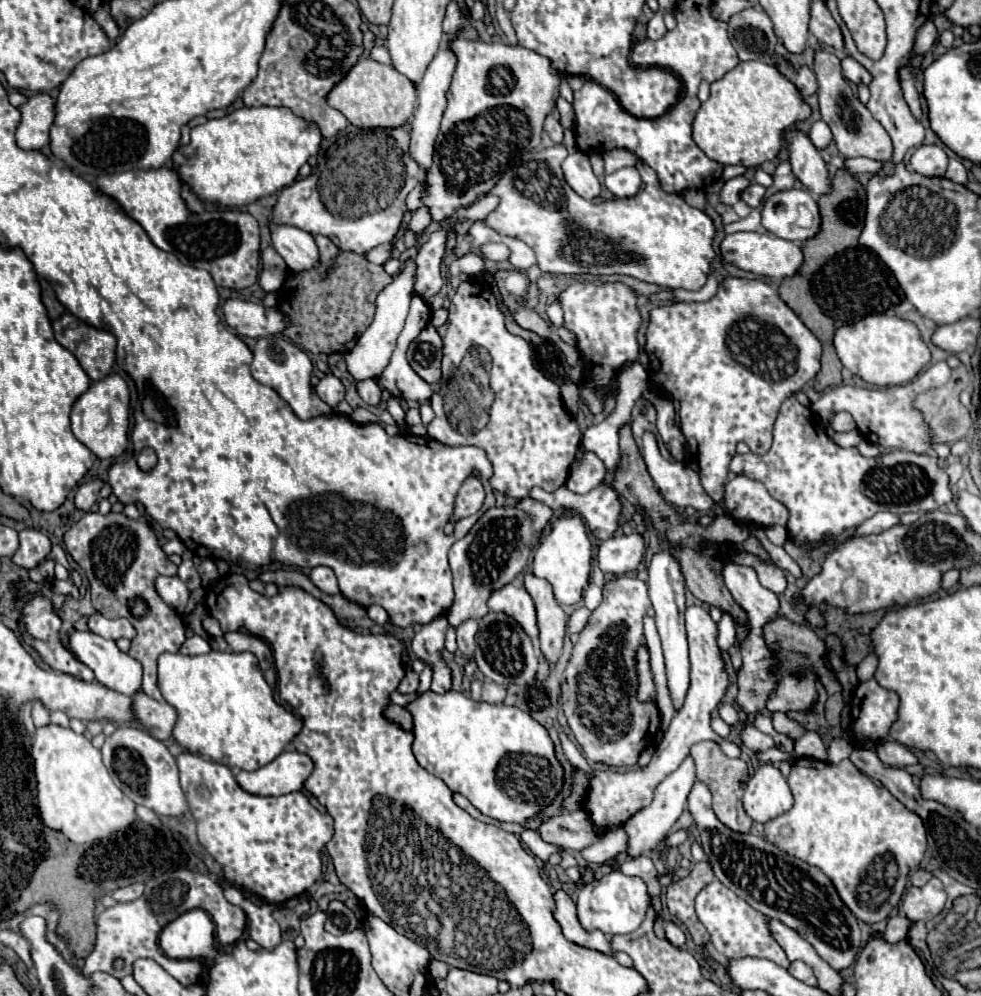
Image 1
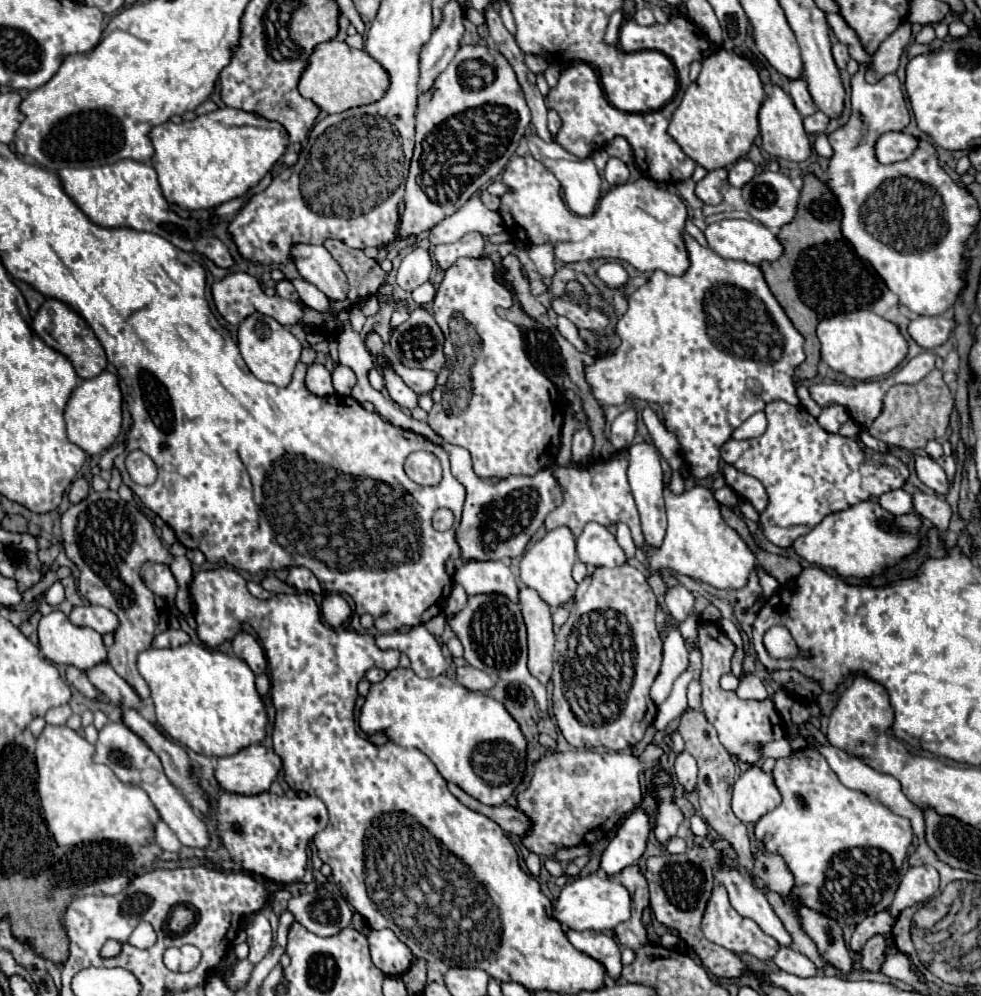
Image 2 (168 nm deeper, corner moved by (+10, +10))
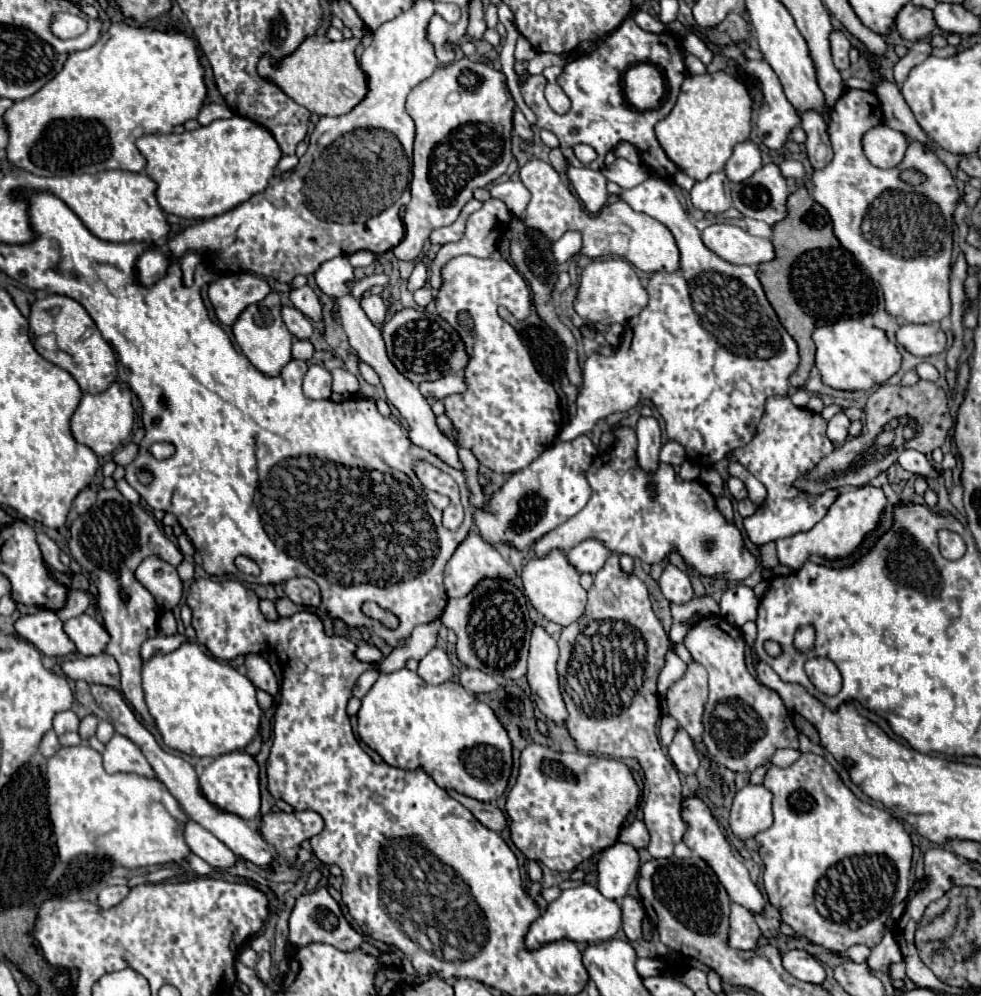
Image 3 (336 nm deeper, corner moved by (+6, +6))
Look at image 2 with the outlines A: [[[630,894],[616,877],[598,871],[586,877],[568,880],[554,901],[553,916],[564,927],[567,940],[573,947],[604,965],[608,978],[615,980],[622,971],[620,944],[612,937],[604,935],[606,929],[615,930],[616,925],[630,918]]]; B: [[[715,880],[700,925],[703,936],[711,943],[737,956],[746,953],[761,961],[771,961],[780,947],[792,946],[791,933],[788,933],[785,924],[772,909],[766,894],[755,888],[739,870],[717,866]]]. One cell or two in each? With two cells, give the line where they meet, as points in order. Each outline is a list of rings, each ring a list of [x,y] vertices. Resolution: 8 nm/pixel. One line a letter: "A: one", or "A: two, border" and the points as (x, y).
A: two, border (565, 929), (573, 928), (579, 931), (590, 929), (601, 932)
B: two, border (716, 882), (718, 881), (725, 889), (730, 904), (742, 916), (750, 918), (780, 946)

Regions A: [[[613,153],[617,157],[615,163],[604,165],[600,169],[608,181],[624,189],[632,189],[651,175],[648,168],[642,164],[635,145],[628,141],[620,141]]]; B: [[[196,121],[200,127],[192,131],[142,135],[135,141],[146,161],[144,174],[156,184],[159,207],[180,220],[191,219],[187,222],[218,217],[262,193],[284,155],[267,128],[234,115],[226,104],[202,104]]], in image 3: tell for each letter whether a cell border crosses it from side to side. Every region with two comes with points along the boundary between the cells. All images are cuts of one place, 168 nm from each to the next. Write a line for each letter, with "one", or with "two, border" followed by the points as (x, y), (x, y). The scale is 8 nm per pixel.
A: two, border (617, 158), (622, 157), (641, 164)
B: two, border (234, 116), (219, 118), (209, 124), (200, 126)

